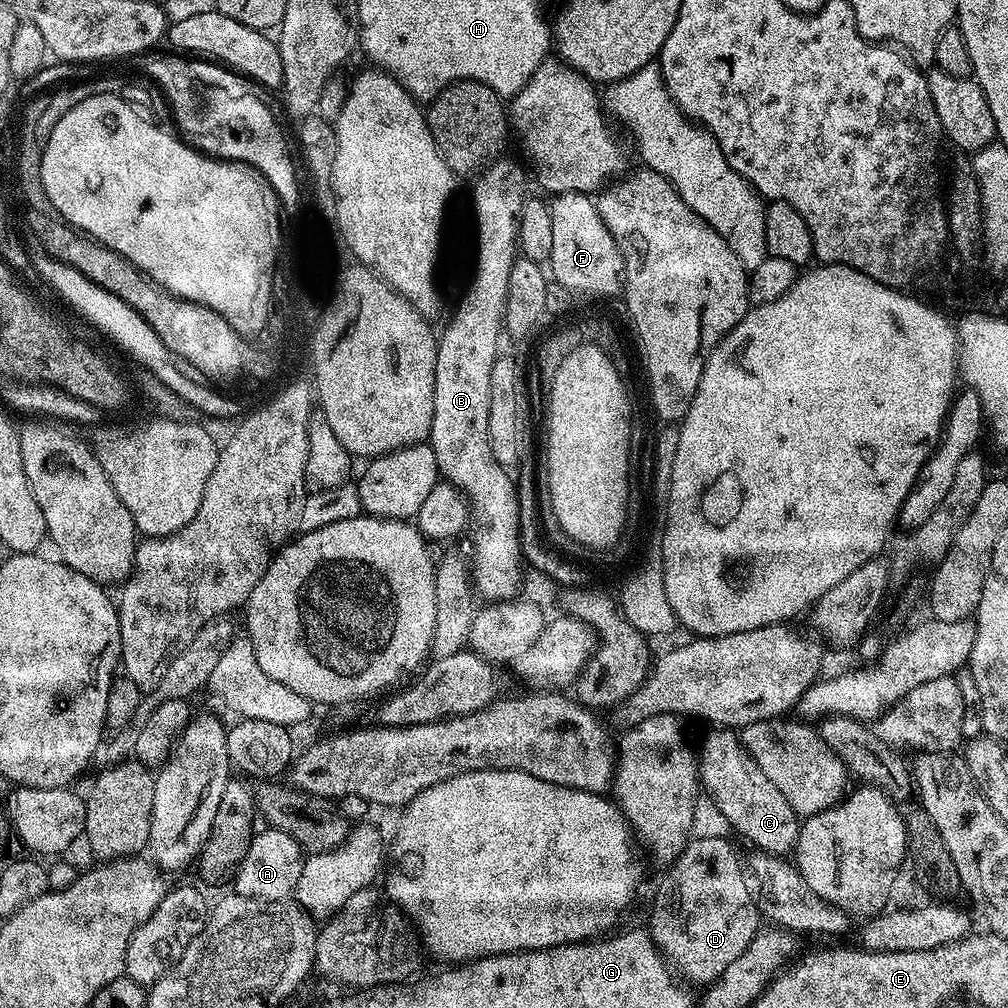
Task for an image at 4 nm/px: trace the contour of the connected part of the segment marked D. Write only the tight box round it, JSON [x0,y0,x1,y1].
[646,836,762,986]

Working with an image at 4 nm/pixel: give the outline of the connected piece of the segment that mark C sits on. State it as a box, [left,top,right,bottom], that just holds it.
[698,726,801,858]

